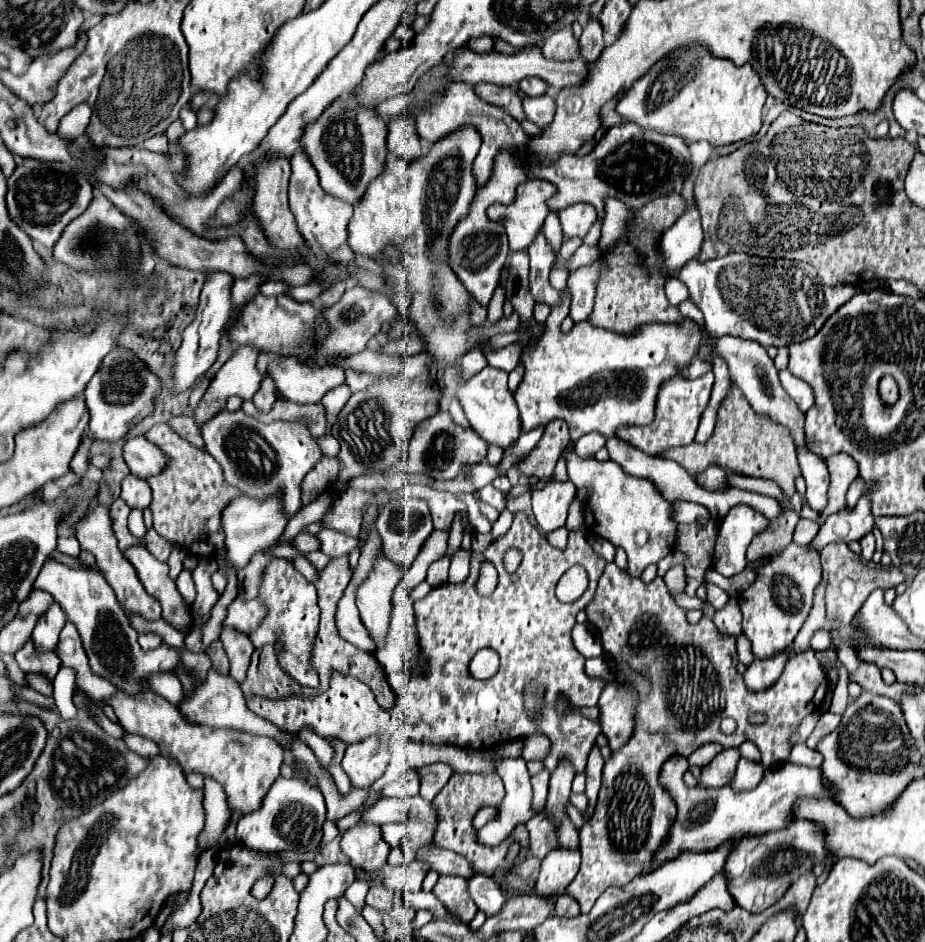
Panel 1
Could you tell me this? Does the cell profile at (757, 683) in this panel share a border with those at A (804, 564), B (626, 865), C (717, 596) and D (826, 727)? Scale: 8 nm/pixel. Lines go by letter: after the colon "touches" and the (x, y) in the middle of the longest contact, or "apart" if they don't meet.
A: touches (770, 657)
B: touches (766, 688)
C: apart
D: apart

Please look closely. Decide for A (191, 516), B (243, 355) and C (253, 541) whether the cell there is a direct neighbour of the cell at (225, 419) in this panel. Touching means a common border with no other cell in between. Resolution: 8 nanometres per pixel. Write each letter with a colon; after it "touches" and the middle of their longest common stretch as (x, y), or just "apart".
A: touches (222, 470)
B: touches (213, 416)
C: touches (269, 497)

